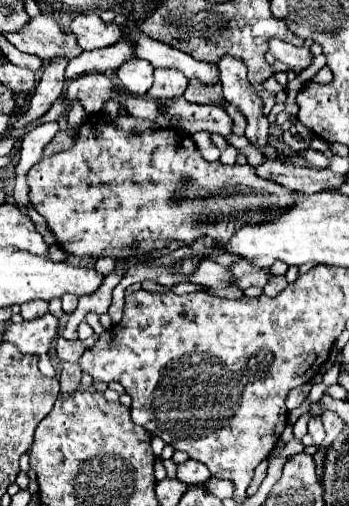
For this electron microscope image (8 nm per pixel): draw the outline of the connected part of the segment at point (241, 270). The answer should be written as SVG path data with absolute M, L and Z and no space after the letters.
M239 261L239 263L233 263L229 267L231 271L231 283L239 289L247 289L251 285L257 285L257 287L265 287L265 283L269 281L269 269L251 269L245 261Z

